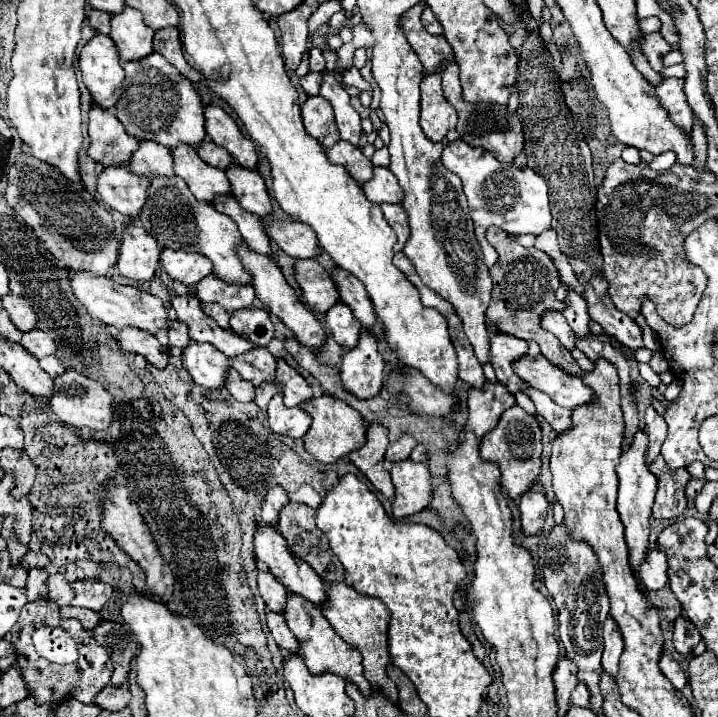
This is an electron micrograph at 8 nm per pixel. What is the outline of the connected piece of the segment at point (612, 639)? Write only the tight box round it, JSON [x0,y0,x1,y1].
[603,616,623,678]

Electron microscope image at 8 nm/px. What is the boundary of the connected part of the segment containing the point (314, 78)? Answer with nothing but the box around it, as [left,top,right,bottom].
[299,72,323,96]

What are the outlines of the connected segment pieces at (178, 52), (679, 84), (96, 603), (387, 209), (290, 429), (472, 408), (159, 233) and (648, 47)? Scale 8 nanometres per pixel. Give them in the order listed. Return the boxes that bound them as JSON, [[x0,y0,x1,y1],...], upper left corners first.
[[153,26,201,82],[655,78,693,134],[71,580,113,610],[381,204,409,252],[267,394,311,438],[463,382,515,440],[139,176,251,284],[643,32,673,72]]

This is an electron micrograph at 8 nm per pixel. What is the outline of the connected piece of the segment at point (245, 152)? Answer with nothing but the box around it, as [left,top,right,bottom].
[205,108,257,170]

